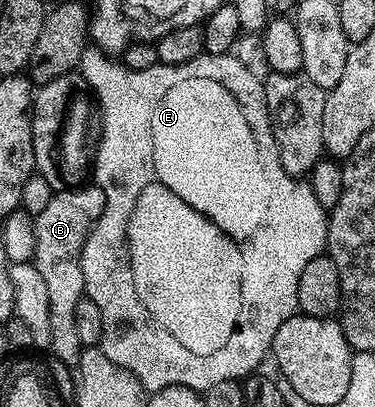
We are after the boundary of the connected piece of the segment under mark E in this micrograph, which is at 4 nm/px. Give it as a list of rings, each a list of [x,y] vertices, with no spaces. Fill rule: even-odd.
[[[95,47],[84,50],[78,72],[84,77],[85,86],[96,92],[94,101],[99,112],[99,140],[95,149],[94,181],[106,195],[106,207],[88,234],[80,256],[84,292],[90,300],[98,303],[98,312],[102,314],[102,339],[98,348],[104,352],[106,359],[110,359],[110,363],[133,373],[145,391],[175,385],[203,391],[214,387],[214,383],[251,377],[261,368],[264,356],[269,356],[278,327],[282,327],[286,319],[297,316],[298,279],[306,263],[321,256],[328,243],[328,213],[322,203],[314,199],[314,191],[307,180],[290,176],[278,159],[272,121],[264,106],[262,81],[250,75],[250,71],[231,55],[209,53],[181,65],[157,63],[145,69],[129,69]]]

